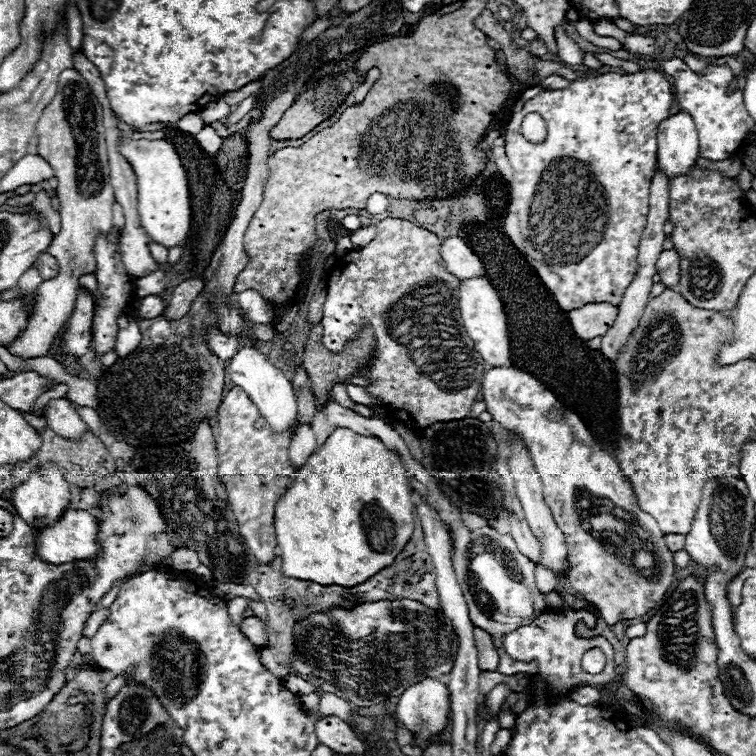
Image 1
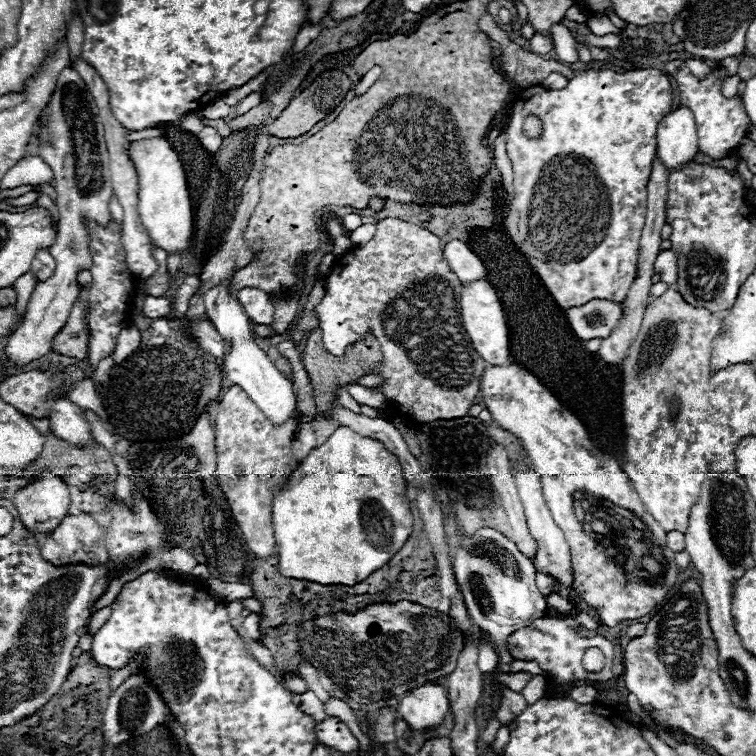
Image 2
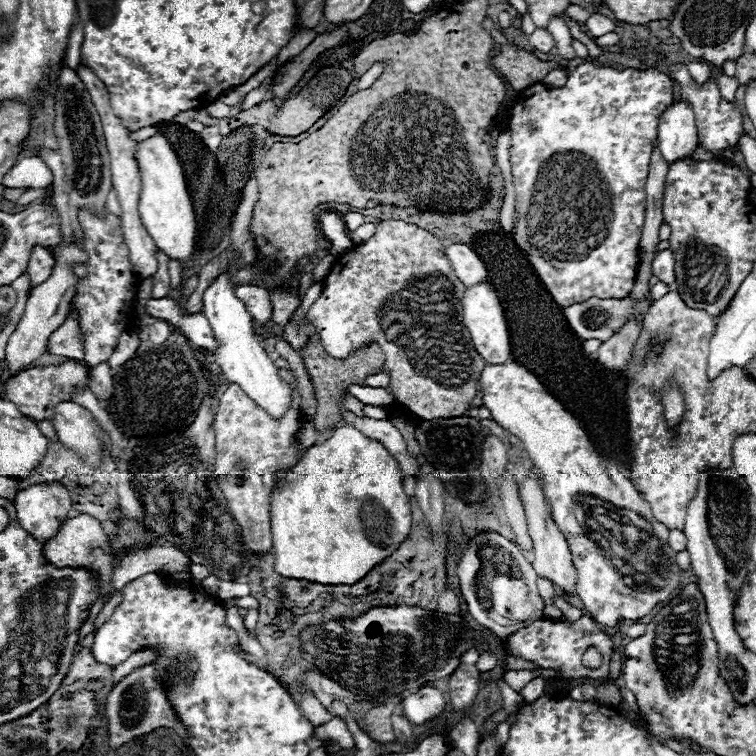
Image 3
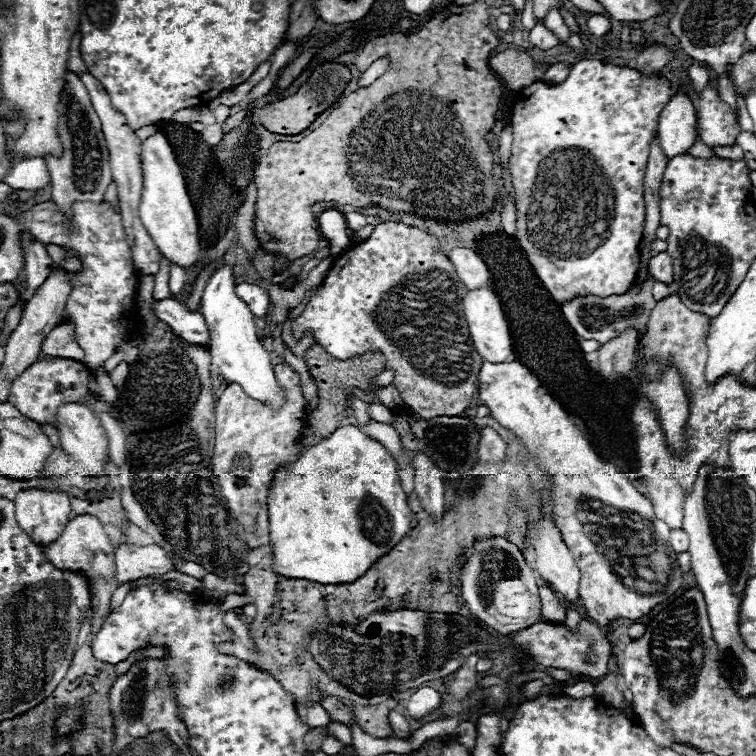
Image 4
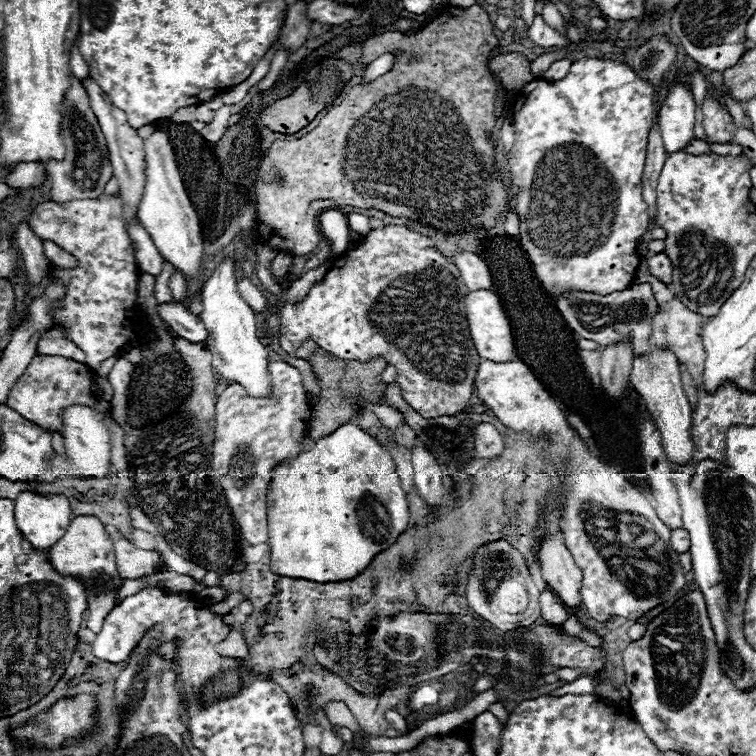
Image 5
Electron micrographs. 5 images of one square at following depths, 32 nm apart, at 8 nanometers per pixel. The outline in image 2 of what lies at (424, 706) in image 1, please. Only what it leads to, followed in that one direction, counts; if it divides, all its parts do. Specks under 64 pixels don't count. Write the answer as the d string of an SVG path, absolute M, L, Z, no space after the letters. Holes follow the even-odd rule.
M428 680L402 696L398 704L398 718L402 718L412 730L428 734L442 724L448 710L446 698L446 690L440 684Z

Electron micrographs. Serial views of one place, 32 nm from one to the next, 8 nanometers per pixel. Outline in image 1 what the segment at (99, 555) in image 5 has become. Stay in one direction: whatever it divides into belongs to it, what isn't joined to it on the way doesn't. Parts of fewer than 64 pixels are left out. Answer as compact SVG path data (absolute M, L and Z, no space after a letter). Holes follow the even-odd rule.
M66 508L64 514L60 516L60 520L56 520L52 526L36 530L34 536L36 536L38 556L50 564L62 564L62 562L72 562L72 560L80 560L80 558L96 558L96 554L100 552L98 534L100 534L98 522L90 512Z

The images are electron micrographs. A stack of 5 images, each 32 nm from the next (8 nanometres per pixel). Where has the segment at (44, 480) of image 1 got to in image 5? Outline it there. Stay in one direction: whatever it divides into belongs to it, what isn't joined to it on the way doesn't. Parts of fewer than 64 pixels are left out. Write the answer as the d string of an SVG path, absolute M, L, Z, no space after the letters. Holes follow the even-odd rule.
M20 492L14 504L16 526L40 550L60 540L70 524L70 504L64 494L42 496L36 492Z

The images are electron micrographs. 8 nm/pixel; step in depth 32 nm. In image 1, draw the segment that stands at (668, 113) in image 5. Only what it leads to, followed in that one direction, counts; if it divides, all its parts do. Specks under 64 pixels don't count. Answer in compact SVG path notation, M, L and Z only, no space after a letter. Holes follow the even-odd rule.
M678 112L658 128L658 164L666 178L688 174L700 156L698 136L692 118Z

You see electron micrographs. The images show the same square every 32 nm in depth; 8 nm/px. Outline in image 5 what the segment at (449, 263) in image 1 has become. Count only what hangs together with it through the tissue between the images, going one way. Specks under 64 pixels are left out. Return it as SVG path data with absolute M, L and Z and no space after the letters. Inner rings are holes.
M466 250L456 252L452 256L452 262L460 270L460 278L464 280L464 284L470 290L482 290L482 288L490 288L492 286L492 276L490 276L488 266L474 252L466 252Z

